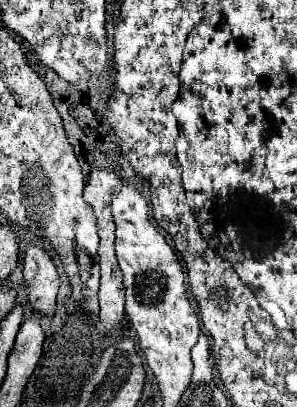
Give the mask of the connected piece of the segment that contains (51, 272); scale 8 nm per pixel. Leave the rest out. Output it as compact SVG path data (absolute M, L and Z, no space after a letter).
M32 244L24 256L24 280L28 286L28 300L38 312L54 316L56 294L60 288L60 276L50 254Z

